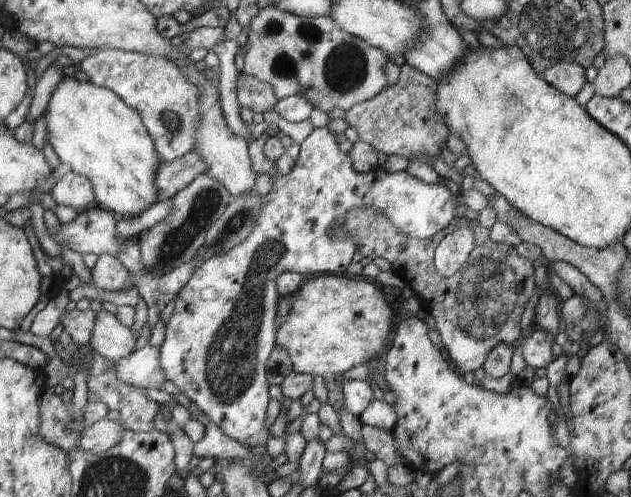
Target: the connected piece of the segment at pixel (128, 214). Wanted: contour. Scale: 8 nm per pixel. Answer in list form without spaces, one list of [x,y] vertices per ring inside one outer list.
[[[66,75],[57,83],[43,115],[46,119],[46,141],[61,163],[68,163],[74,173],[89,179],[97,205],[110,210],[116,217],[131,218],[156,203],[159,192],[155,188],[155,173],[162,161],[140,114],[112,90],[98,87],[90,80],[81,82]]]

